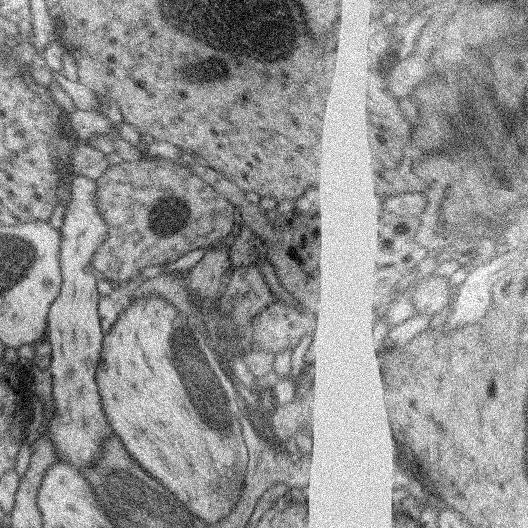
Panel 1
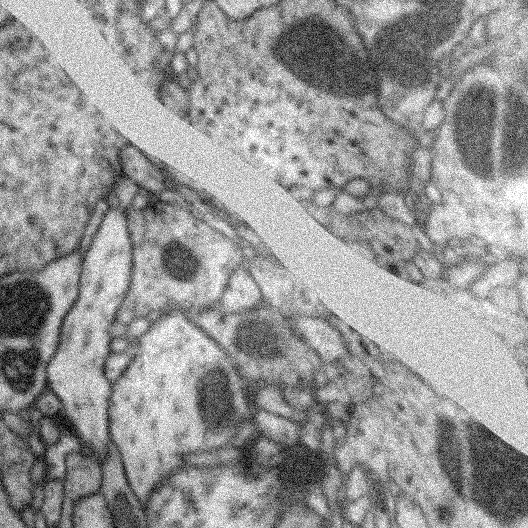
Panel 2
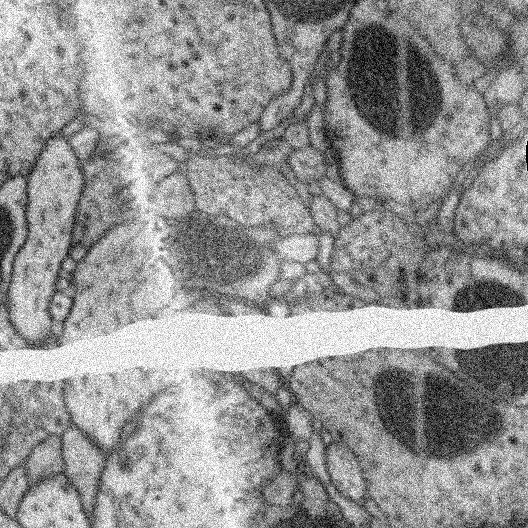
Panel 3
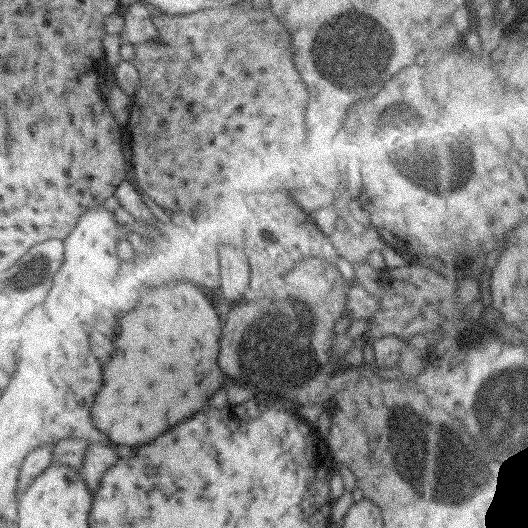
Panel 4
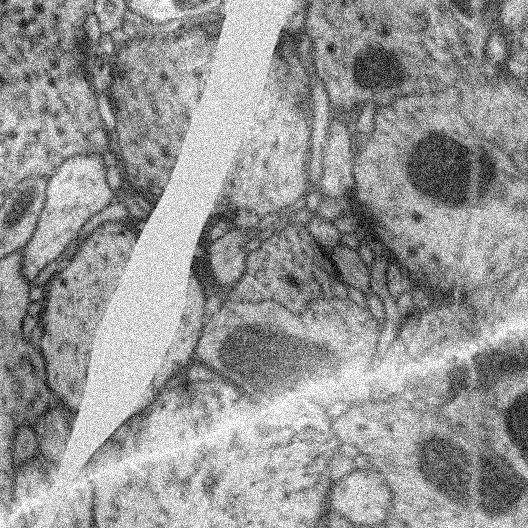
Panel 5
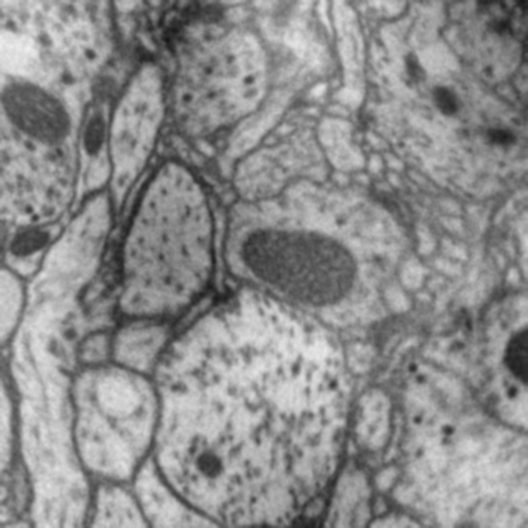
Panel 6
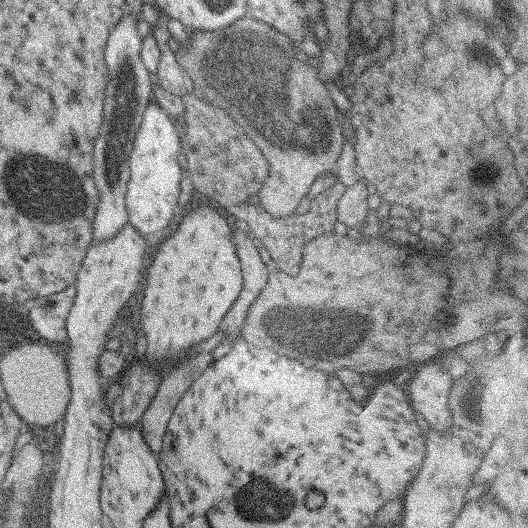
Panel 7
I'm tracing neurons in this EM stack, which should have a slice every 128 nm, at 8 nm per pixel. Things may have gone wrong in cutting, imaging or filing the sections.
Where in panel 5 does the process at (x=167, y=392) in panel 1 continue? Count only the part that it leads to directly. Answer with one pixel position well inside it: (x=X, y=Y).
(x=94, y=301)

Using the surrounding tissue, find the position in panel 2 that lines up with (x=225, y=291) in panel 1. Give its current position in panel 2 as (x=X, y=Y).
(x=258, y=328)

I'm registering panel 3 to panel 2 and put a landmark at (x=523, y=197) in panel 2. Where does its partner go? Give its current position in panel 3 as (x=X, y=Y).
(x=433, y=150)

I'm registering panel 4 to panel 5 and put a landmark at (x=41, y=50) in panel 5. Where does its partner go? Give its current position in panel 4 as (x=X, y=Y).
(x=53, y=63)

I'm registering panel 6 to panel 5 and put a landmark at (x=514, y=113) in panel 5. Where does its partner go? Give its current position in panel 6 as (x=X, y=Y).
(x=503, y=46)

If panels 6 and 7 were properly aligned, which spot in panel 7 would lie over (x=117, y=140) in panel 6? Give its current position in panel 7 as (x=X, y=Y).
(x=125, y=206)

